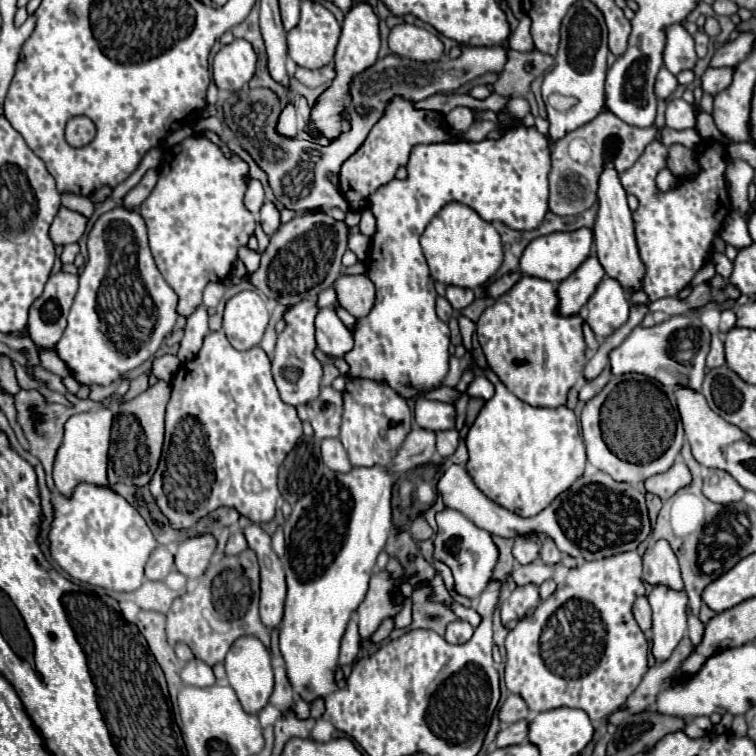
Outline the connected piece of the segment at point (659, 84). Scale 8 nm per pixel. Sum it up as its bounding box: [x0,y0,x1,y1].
[655,68,679,100]

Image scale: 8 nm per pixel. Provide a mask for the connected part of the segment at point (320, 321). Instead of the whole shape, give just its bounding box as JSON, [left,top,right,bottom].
[315,308,353,358]

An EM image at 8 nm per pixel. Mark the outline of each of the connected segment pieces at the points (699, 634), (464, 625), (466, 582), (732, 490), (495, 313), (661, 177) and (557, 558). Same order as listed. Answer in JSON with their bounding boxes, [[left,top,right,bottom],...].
[[687,608,703,646],[445,620,473,644],[433,508,497,598],[703,470,745,504],[477,276,587,408],[657,168,677,192],[541,540,561,564]]

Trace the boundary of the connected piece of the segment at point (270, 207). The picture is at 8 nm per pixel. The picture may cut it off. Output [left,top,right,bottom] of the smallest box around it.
[259,202,281,236]

